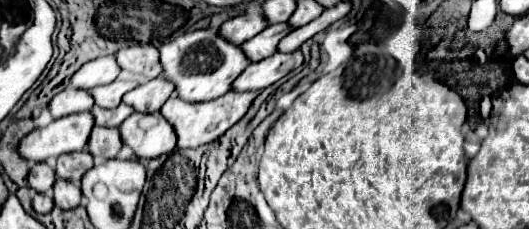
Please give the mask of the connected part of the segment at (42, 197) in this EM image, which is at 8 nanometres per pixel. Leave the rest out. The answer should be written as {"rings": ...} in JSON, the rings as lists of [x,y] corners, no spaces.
{"rings":[[[35,193],[33,195],[33,209],[37,213],[49,213],[53,207],[55,207],[53,205],[53,197],[49,197],[45,193]]]}

